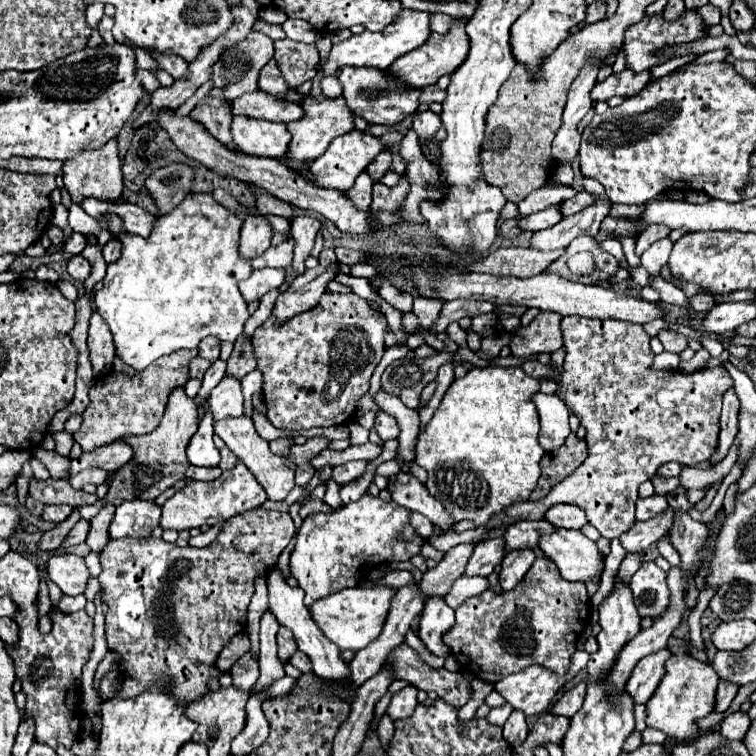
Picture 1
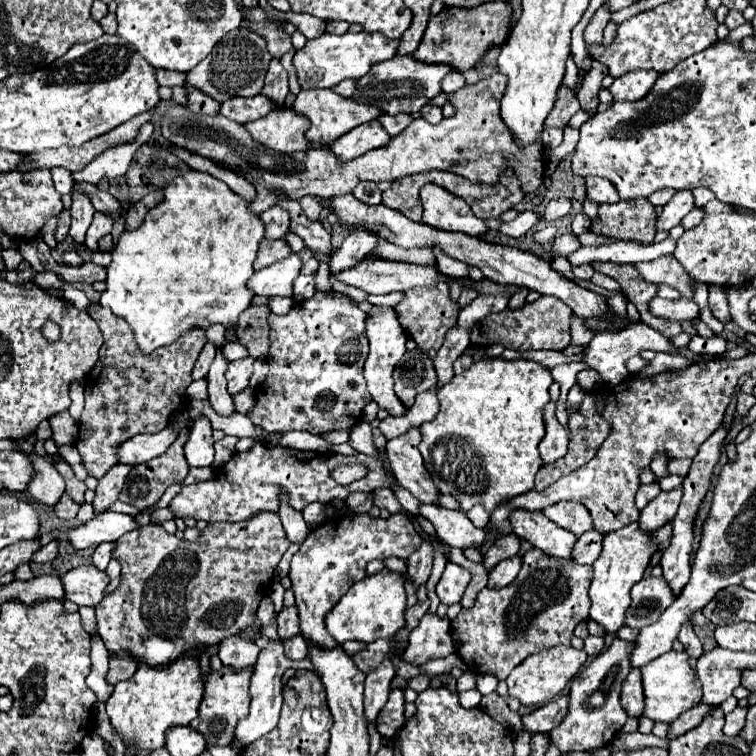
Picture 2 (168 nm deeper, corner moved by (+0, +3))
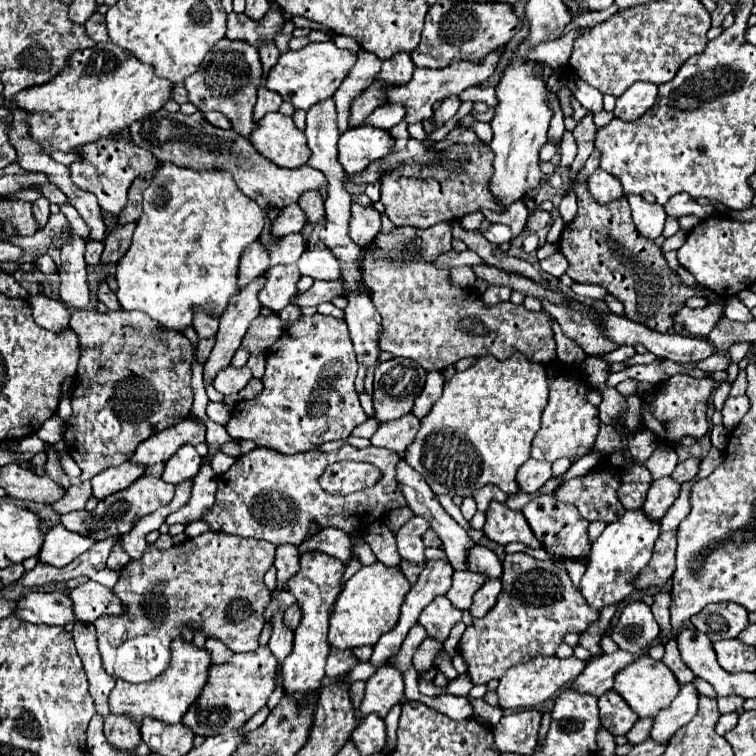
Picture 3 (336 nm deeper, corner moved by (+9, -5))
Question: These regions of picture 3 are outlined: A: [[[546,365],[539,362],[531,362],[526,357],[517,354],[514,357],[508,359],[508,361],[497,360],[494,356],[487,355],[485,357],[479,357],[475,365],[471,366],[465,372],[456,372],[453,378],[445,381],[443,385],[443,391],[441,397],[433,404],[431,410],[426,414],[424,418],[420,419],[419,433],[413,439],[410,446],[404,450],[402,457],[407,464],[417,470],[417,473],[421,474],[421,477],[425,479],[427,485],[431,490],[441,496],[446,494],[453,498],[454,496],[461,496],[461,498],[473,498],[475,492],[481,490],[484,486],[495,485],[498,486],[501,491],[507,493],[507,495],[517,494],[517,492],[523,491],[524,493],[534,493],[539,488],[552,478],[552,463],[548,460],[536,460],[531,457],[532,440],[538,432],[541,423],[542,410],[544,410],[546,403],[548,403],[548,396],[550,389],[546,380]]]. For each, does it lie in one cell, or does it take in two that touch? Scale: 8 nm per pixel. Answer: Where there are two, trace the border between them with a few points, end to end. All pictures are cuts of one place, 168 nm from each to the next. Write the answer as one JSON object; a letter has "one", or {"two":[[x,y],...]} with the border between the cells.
{"A":{"two":[[530,457],[520,466],[516,473],[515,480],[520,490]]}}

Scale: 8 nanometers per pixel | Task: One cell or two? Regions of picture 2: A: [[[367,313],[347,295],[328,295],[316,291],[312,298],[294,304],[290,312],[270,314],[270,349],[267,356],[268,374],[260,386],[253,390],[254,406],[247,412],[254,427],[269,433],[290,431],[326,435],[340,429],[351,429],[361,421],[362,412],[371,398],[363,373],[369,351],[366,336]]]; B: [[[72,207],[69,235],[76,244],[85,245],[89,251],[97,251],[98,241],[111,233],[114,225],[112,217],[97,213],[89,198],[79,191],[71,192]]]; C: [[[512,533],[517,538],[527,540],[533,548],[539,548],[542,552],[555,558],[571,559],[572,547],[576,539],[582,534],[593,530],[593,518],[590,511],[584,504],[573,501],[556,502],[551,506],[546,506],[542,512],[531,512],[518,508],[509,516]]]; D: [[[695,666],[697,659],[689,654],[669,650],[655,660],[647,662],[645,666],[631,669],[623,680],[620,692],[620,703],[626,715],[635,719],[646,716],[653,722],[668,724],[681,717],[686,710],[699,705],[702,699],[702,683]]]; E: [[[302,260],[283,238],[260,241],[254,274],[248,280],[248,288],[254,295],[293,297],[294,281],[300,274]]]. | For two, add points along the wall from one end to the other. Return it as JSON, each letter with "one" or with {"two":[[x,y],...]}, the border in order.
{"A":"one","B":{"two":[[96,213],[92,216],[90,224],[85,231],[84,244]]},"C":{"two":[[542,511],[551,521],[568,529],[577,536]]},"D":{"two":[[639,668],[644,696],[643,715]]},"E":{"two":[[291,252],[280,260],[255,271]]}}

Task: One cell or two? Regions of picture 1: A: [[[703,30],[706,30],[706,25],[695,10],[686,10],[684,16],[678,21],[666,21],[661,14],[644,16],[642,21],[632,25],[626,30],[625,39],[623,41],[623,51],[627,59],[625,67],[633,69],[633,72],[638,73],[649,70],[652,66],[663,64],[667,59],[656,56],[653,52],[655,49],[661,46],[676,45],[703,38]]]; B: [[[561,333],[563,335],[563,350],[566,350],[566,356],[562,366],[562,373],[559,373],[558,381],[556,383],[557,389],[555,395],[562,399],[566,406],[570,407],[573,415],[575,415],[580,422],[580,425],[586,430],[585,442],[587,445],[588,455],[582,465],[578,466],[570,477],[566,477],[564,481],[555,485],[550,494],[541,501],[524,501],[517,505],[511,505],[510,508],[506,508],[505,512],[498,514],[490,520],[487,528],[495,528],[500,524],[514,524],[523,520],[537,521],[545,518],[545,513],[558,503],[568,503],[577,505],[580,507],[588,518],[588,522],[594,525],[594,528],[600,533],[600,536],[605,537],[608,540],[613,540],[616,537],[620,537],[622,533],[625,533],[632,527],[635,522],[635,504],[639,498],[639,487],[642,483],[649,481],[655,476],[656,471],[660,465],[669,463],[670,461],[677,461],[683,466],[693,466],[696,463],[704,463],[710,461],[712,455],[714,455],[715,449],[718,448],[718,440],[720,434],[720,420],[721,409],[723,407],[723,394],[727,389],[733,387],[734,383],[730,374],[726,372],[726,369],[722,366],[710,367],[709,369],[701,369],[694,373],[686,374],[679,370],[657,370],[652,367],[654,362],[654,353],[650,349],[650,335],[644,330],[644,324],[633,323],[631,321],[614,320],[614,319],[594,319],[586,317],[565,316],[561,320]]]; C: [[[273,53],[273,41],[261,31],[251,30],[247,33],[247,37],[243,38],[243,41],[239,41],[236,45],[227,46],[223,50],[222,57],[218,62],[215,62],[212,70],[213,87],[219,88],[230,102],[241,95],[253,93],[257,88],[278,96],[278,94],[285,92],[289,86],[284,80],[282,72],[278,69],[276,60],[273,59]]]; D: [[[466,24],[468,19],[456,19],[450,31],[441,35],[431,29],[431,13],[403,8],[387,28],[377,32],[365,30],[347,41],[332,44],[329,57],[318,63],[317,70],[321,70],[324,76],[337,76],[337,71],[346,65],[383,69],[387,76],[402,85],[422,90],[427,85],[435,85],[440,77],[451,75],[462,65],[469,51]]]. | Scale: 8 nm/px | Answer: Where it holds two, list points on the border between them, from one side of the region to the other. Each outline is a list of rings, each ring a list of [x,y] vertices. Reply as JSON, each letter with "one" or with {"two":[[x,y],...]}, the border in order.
{"A":"one","B":"one","C":{"two":[[272,59],[260,70],[257,78],[258,87]]},"D":{"two":[[432,31],[423,44],[400,56],[384,69]]}}

